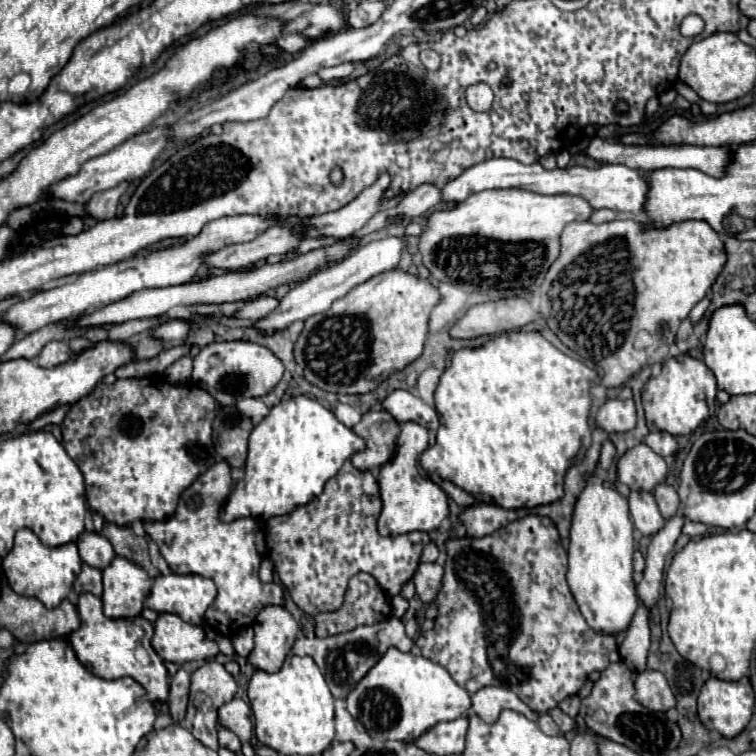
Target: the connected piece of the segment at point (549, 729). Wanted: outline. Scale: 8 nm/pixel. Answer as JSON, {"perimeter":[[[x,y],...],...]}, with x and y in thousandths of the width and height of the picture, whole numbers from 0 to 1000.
{"perimeter":[[[713,946],[710,956],[721,972],[737,972],[739,970],[739,962],[731,956],[731,951],[726,946]]]}

